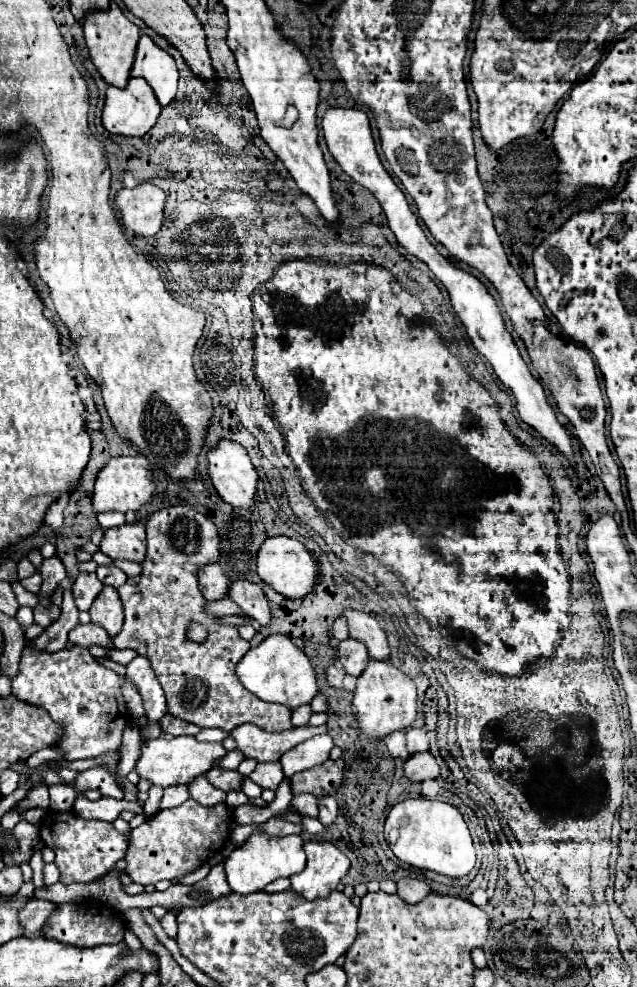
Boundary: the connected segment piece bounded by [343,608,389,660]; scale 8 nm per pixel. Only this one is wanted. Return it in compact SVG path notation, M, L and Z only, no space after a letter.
M345 608L343 618L347 620L349 636L353 640L363 642L367 646L367 652L371 658L375 658L375 660L389 658L389 644L387 644L385 632L371 614L359 612L353 608Z

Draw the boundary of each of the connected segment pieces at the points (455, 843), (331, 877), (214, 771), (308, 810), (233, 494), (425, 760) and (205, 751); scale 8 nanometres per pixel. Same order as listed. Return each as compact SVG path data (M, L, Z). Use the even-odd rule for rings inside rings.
M403 800L391 808L385 820L385 840L393 854L419 870L433 870L451 878L469 874L475 866L475 850L471 834L461 812L439 800Z
M309 840L303 844L307 854L307 866L301 874L293 874L291 890L305 900L317 900L329 896L339 880L349 870L349 858L325 840Z
M211 768L205 778L219 790L229 792L229 790L239 790L241 788L241 774L235 770L223 770L223 768Z
M299 794L293 798L293 806L301 816L317 818L317 798L313 794Z
M221 438L217 442L217 446L207 452L207 462L209 462L209 478L211 478L217 494L225 502L229 502L231 506L237 506L237 508L249 508L255 502L255 490L257 490L259 476L249 460L245 448L239 442Z
M419 752L419 754L411 754L405 760L403 772L411 782L423 782L427 778L439 776L439 764L431 752Z
M159 736L147 740L141 748L141 758L135 762L135 772L139 778L149 780L155 786L167 788L175 784L187 784L189 780L205 774L215 760L225 756L227 750L221 744L201 744L193 736Z

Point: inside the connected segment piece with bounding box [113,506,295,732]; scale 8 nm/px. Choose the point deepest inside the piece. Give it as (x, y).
(201, 687)

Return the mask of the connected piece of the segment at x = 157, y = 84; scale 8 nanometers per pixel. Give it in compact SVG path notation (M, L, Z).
M143 34L137 44L135 62L131 68L131 76L141 76L153 88L161 106L167 106L177 92L177 64L173 56L159 48L151 36Z

